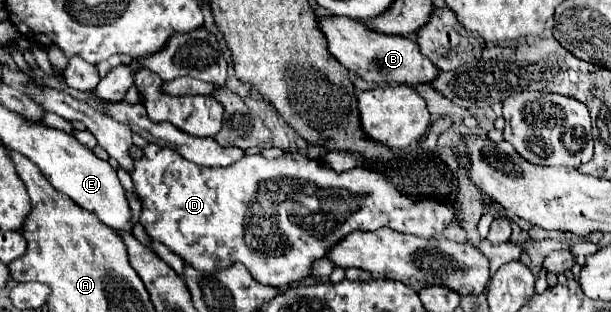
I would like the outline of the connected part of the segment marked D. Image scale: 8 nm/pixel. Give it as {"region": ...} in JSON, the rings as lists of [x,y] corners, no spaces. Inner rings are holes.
{"region":[[[147,144],[143,158],[133,166],[131,178],[143,204],[139,222],[153,240],[167,246],[199,272],[213,272],[241,262],[255,280],[275,288],[301,284],[311,278],[313,262],[355,230],[379,230],[387,226],[403,234],[435,238],[453,220],[455,212],[451,206],[435,200],[413,202],[409,196],[399,194],[387,178],[361,166],[337,174],[319,160],[311,160],[299,152],[287,152],[287,156],[277,160],[267,160],[261,154],[245,156],[227,168],[205,168],[185,160],[171,148]]]}

